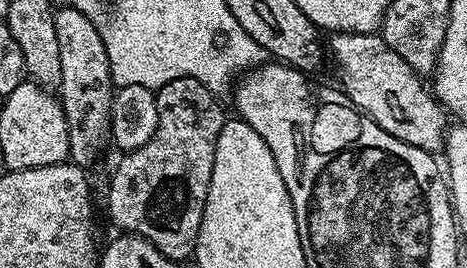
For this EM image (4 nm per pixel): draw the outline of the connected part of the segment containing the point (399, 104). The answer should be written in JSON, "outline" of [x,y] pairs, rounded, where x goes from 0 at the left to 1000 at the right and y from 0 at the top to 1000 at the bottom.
{"outline":[[[722,119],[707,138],[707,149],[709,194],[704,179],[704,209],[707,220],[709,209],[717,220],[717,254],[726,265],[728,306],[724,302],[724,310],[730,317],[732,340],[741,343],[743,369],[769,414],[794,437],[799,455],[807,455],[807,470],[816,470],[816,485],[842,500],[842,515],[850,515],[876,545],[893,545],[925,575],[951,563],[953,481],[959,474],[957,448],[961,451],[959,422],[916,336],[916,325],[912,336],[904,306],[897,302],[904,299],[899,272],[887,269],[876,246],[876,231],[867,231],[867,216],[859,216],[859,201],[850,201],[820,153],[818,131],[801,119],[784,119],[782,127]]]}

